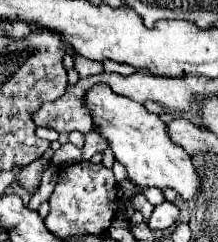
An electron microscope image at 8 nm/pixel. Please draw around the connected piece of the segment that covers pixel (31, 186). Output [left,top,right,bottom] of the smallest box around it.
[16,157,51,195]

